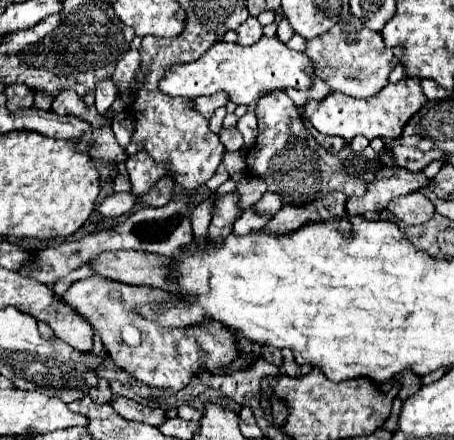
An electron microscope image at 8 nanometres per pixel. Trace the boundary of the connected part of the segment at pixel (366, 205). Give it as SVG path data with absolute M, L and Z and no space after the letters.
M380 169L376 171L376 179L368 185L362 197L350 197L348 213L340 219L340 231L348 231L348 215L362 215L362 213L378 213L388 207L394 197L414 193L422 187L428 187L430 179L424 173L412 173L406 169Z

